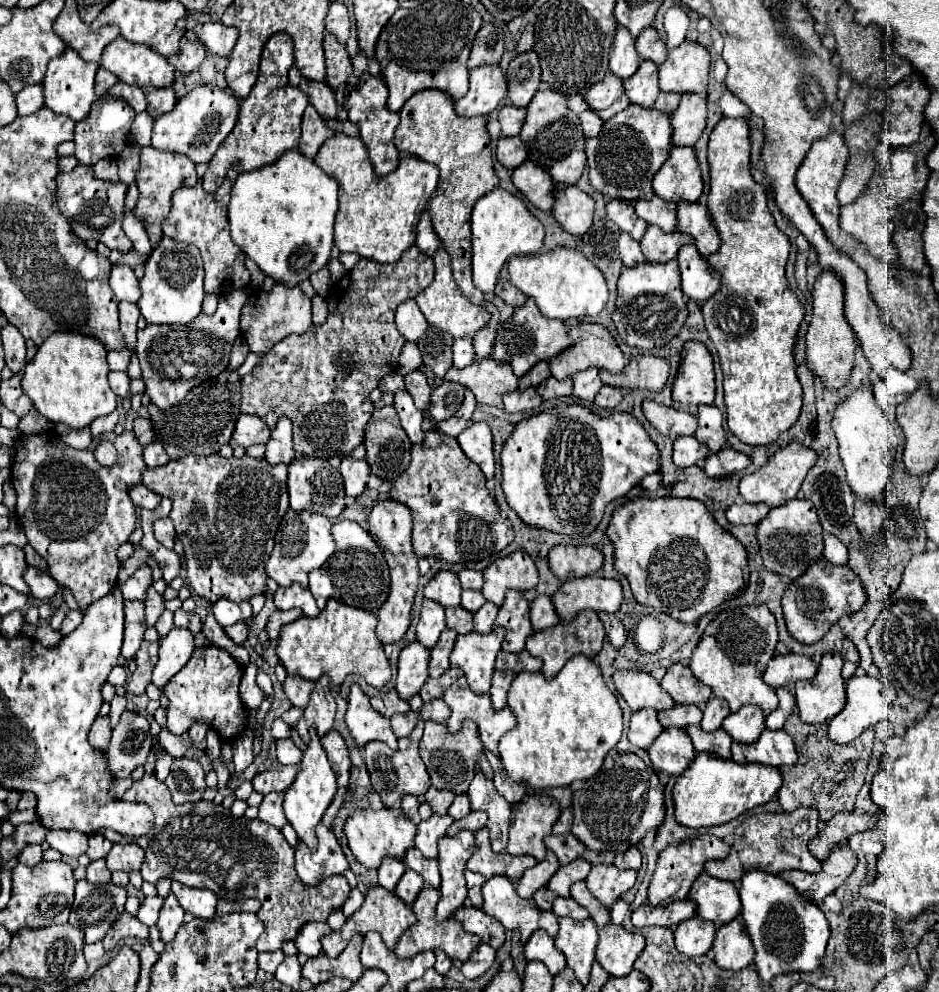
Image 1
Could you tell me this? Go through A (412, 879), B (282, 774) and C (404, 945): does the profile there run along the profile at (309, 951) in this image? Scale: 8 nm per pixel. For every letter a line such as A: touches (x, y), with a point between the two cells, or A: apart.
A: apart
B: apart
C: apart

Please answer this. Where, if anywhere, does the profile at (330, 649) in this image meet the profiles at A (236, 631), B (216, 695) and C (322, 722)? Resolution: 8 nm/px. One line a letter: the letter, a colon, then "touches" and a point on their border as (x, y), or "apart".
A: apart
B: apart
C: touches (328, 676)

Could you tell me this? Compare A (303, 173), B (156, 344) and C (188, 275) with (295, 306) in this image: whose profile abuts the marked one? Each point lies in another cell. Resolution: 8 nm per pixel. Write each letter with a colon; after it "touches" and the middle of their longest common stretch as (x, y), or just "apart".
A: touches (285, 286)
B: touches (240, 312)
C: apart

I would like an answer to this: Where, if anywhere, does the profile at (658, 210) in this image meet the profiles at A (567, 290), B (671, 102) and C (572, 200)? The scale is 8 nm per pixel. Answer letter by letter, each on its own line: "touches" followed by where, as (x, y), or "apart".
A: apart
B: apart
C: apart

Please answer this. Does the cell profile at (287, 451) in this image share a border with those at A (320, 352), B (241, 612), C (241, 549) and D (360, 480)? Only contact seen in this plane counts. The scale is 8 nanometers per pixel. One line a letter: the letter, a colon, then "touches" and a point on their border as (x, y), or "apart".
A: touches (291, 431)
B: apart
C: touches (273, 465)
D: apart

